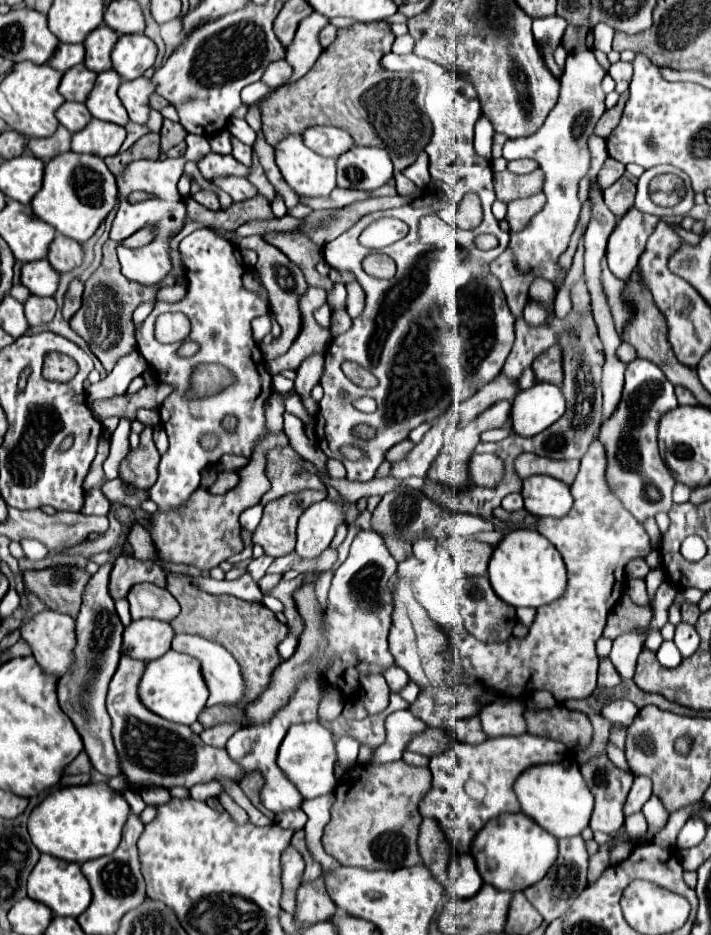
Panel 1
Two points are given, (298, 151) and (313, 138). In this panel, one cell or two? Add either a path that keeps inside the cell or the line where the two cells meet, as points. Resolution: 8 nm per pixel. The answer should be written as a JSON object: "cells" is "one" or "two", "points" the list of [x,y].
{"cells":"two","points":[[302,135],[304,137],[304,144],[306,144],[308,148],[311,148],[314,152],[316,152],[316,154],[336,159]]}

